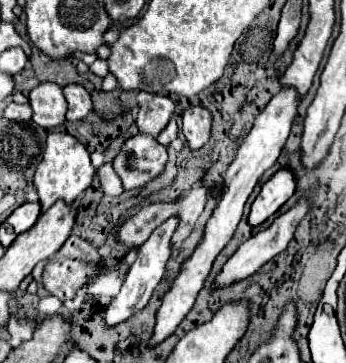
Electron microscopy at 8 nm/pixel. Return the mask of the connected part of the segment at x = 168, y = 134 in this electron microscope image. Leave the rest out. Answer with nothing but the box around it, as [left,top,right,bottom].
[156,116,178,146]

